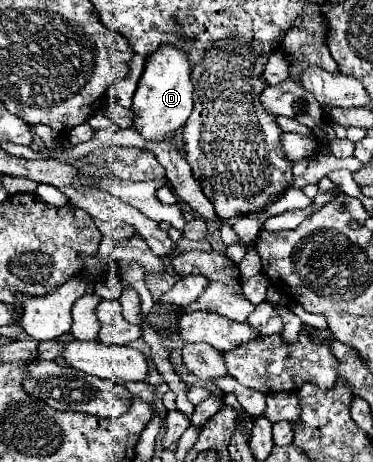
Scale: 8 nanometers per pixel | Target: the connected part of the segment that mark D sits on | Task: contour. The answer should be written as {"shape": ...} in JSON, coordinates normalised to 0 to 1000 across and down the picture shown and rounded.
{"shape":[[[432,95],[389,130],[389,156],[367,182],[357,208],[362,277],[394,303],[437,303],[448,290],[485,277],[517,238],[517,177],[512,177],[512,134],[485,104],[464,95]]]}

